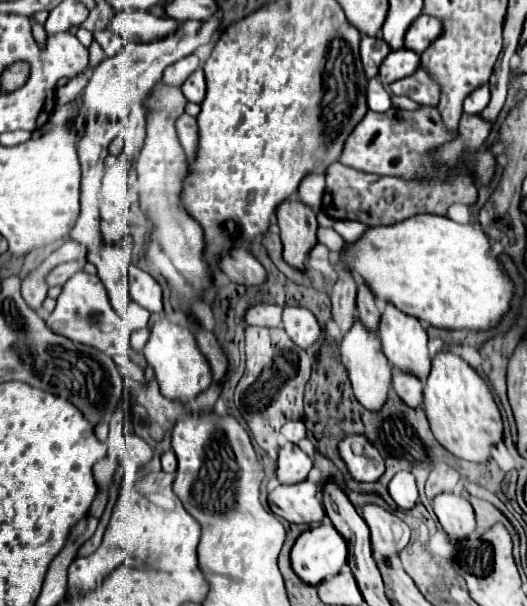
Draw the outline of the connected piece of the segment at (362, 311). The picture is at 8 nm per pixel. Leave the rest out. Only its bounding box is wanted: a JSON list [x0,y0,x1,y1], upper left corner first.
[357,282,381,334]

